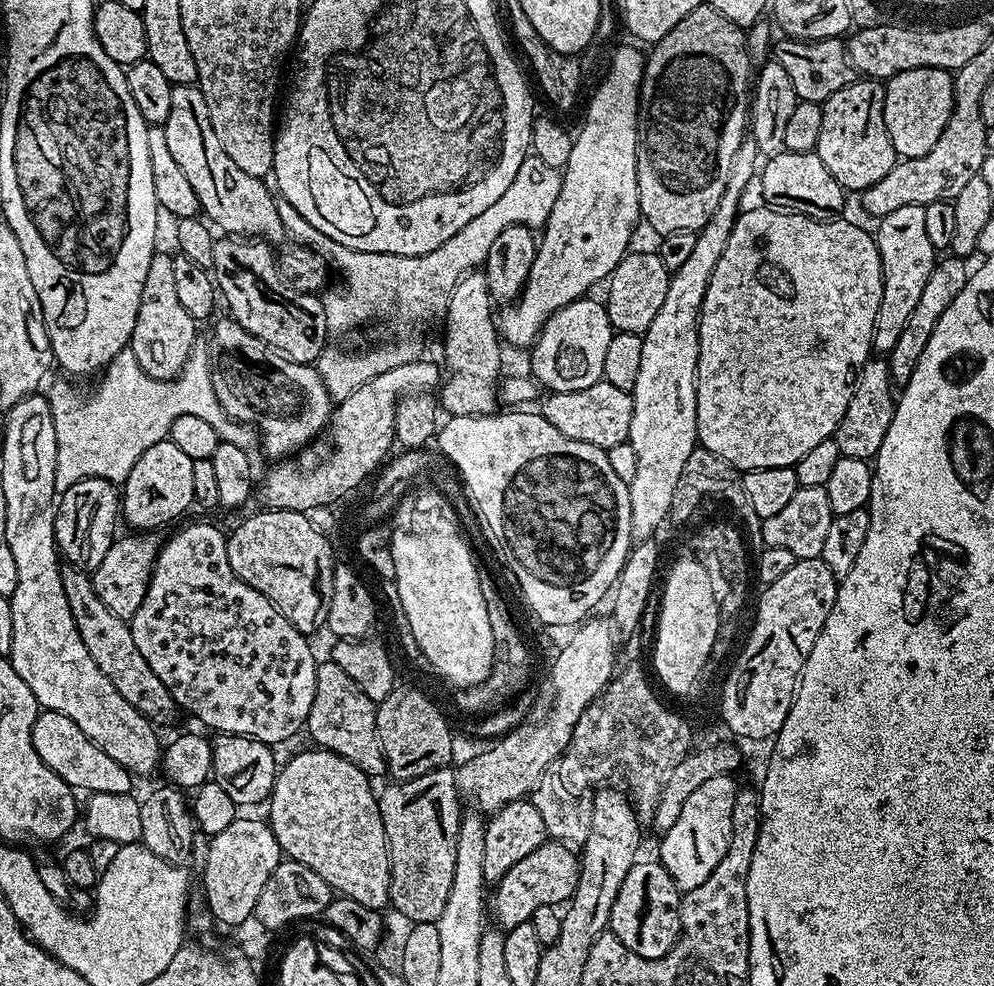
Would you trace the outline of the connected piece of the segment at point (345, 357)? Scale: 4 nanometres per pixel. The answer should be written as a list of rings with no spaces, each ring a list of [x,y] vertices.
[[[528,155],[518,166],[518,174],[514,174],[514,182],[510,182],[506,194],[488,207],[478,218],[470,218],[450,242],[438,246],[438,250],[430,250],[430,254],[403,256],[402,254],[386,254],[385,252],[363,252],[342,246],[326,234],[314,230],[290,202],[282,195],[276,196],[278,216],[289,237],[297,243],[307,244],[320,252],[340,272],[344,272],[344,288],[341,292],[332,292],[326,296],[329,305],[337,304],[342,318],[342,329],[350,330],[355,324],[368,324],[371,320],[388,320],[392,328],[400,328],[400,341],[388,340],[381,348],[370,348],[366,352],[331,352],[325,351],[318,361],[318,371],[326,386],[328,395],[339,402],[350,398],[358,386],[366,386],[370,378],[378,378],[378,374],[386,374],[386,370],[394,370],[394,366],[406,366],[410,362],[421,359],[420,335],[424,332],[424,324],[432,319],[443,317],[450,302],[450,294],[454,294],[454,286],[467,272],[479,269],[490,254],[490,245],[494,238],[506,230],[511,224],[521,224],[533,230],[543,229],[550,218],[550,210],[554,210],[554,202],[560,193],[562,179],[561,169],[546,166],[542,158]]]

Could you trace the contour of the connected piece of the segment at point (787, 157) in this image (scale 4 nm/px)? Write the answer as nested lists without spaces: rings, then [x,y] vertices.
[[[779,152],[763,161],[758,172],[760,192],[764,195],[763,203],[777,210],[797,212],[815,220],[834,220],[841,215],[844,208],[846,190],[826,170],[822,158],[814,152]]]

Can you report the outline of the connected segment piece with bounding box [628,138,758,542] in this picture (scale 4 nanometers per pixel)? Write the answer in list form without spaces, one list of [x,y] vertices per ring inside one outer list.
[[[745,138],[738,154],[734,154],[734,166],[730,166],[730,178],[726,182],[726,190],[722,194],[722,200],[718,202],[718,210],[706,222],[706,226],[696,233],[694,251],[690,253],[690,259],[678,270],[671,273],[666,299],[658,309],[654,322],[650,322],[648,329],[642,333],[642,367],[638,370],[638,382],[632,387],[632,401],[634,402],[634,418],[630,418],[630,434],[628,443],[634,446],[634,454],[638,454],[638,470],[634,473],[634,482],[628,485],[630,494],[630,530],[633,541],[651,540],[657,534],[660,524],[652,520],[643,528],[640,525],[640,516],[667,517],[671,510],[671,503],[678,478],[682,476],[682,466],[686,458],[698,446],[696,439],[696,367],[698,366],[698,326],[700,325],[700,307],[702,298],[706,294],[706,286],[710,282],[710,274],[714,274],[714,266],[718,258],[722,258],[722,250],[726,250],[726,242],[730,242],[732,228],[736,224],[736,218],[742,211],[740,199],[748,188],[748,183],[753,183],[758,172],[758,153],[756,143],[751,138]]]

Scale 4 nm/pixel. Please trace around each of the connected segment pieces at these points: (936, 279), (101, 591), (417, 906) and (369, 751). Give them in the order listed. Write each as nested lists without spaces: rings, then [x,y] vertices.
[[[944,254],[937,259],[934,270],[930,270],[930,278],[926,278],[926,287],[922,289],[922,294],[914,305],[914,311],[911,312],[898,342],[894,342],[894,346],[886,354],[893,385],[903,386],[910,382],[910,374],[914,374],[914,366],[918,366],[918,358],[922,358],[922,350],[926,350],[926,342],[930,342],[930,334],[934,334],[938,318],[946,314],[950,302],[954,302],[954,298],[958,298],[958,294],[962,294],[966,286],[970,275],[968,263],[965,257]]]
[[[144,530],[132,535],[136,536],[121,535],[113,540],[102,562],[98,562],[98,566],[90,572],[94,594],[98,594],[98,598],[102,598],[103,604],[113,614],[118,614],[118,618],[129,622],[134,618],[134,614],[138,614],[138,606],[142,606],[142,598],[146,598],[148,583],[162,543],[161,537],[156,537],[159,535],[152,530]]]
[[[445,766],[436,768],[433,772],[422,774],[418,778],[401,780],[399,782],[389,783],[389,788],[379,793],[380,813],[382,814],[382,826],[386,830],[386,842],[388,843],[388,857],[390,858],[390,894],[388,895],[391,907],[396,907],[396,912],[400,916],[405,916],[408,922],[412,924],[435,924],[437,918],[442,914],[443,908],[446,907],[446,898],[450,894],[450,885],[454,883],[454,858],[458,854],[458,830],[460,829],[460,817],[462,807],[462,793],[456,784],[456,774],[451,767]]]
[[[330,658],[325,659],[325,664],[324,661],[317,663],[314,706],[310,706],[306,725],[306,732],[312,735],[311,743],[346,758],[346,762],[358,766],[358,770],[370,778],[383,777],[386,769],[382,746],[376,733],[376,705],[377,701],[366,698],[358,682],[354,682],[354,678],[350,678],[342,666]]]

